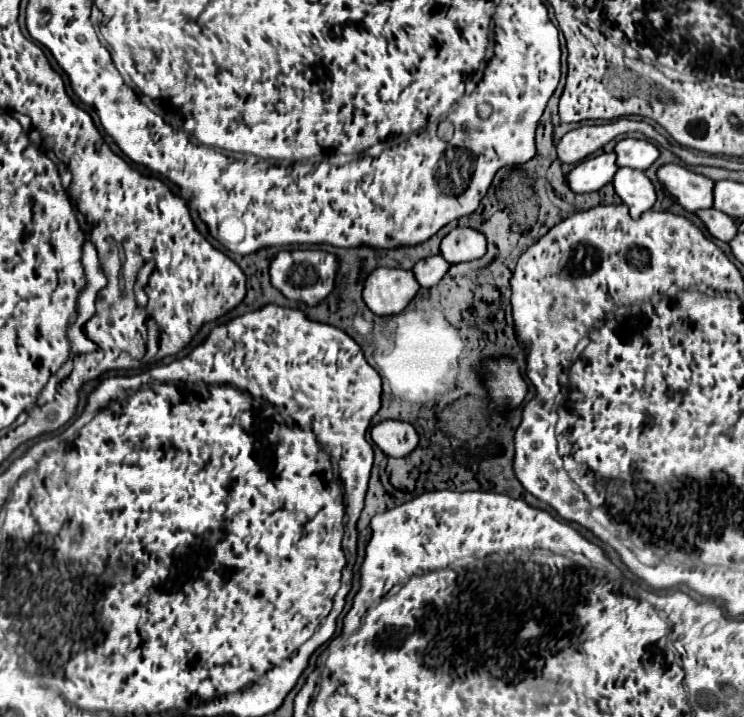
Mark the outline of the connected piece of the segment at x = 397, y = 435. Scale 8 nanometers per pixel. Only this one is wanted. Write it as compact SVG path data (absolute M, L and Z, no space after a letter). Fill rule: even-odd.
M384 420L376 424L370 436L384 454L394 458L408 456L410 452L418 448L418 442L420 442L420 436L414 430L414 426L410 426L408 422L398 422L398 420Z

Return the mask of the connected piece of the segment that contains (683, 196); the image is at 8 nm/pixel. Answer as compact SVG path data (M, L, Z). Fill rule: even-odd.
M680 164L662 166L658 170L658 180L670 192L670 196L688 212L712 208L714 204L714 182Z

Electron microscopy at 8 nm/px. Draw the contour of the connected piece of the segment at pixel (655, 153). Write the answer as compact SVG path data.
M624 138L616 144L614 152L618 154L618 166L628 166L636 170L648 170L658 158L660 150L650 140L636 140L636 138Z

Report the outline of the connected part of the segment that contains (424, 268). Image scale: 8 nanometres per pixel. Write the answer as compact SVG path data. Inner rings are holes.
M440 254L428 256L428 258L420 260L420 262L412 268L416 280L418 280L420 286L424 286L424 288L436 286L436 284L446 276L448 270L450 270L450 262L444 262L444 258L442 258Z

